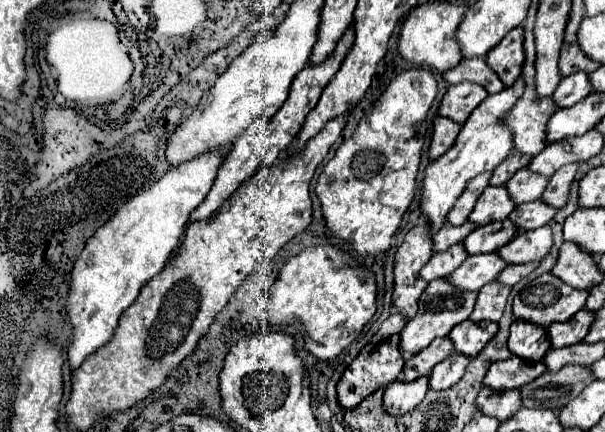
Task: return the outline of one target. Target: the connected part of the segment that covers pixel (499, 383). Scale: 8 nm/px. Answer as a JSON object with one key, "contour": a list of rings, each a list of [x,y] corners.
{"contour":[[[510,357],[504,361],[496,361],[490,365],[486,377],[484,377],[484,387],[494,389],[494,391],[508,391],[508,389],[520,389],[526,383],[534,381],[538,375],[542,375],[544,363],[528,363],[520,361],[518,357]]]}

